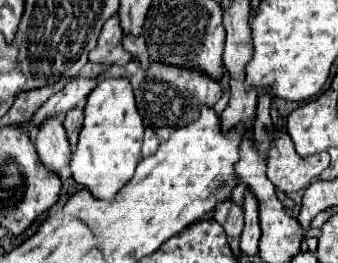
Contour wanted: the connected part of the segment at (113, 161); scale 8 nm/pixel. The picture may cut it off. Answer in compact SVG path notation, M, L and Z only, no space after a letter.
M127 77L103 79L87 97L85 123L77 149L71 155L71 173L77 183L99 199L111 199L135 173L143 139L143 121L137 111L133 89Z

